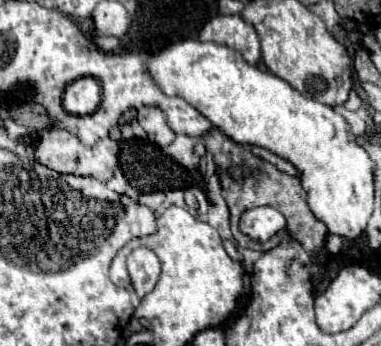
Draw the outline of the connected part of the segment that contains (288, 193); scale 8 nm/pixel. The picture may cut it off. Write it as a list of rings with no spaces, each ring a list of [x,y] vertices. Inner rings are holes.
[[[211,128],[203,136],[203,140],[205,140],[205,148],[213,154],[213,160],[215,160],[215,166],[217,166],[217,176],[219,176],[221,186],[223,186],[223,198],[225,198],[225,202],[229,206],[229,212],[231,212],[233,238],[237,242],[239,240],[243,242],[239,246],[267,252],[269,248],[277,246],[283,240],[283,234],[277,234],[275,240],[269,240],[269,242],[263,242],[263,244],[255,244],[255,242],[251,242],[247,236],[243,236],[239,232],[239,216],[241,216],[243,210],[249,210],[249,208],[255,208],[255,206],[273,206],[279,212],[283,212],[283,216],[287,216],[291,236],[297,238],[309,254],[317,254],[319,250],[323,250],[328,230],[309,210],[309,206],[307,206],[307,192],[303,190],[299,176],[289,176],[289,174],[277,170],[271,162],[253,156],[249,150],[243,150],[241,144],[233,142],[231,138],[227,138],[219,128]]]

